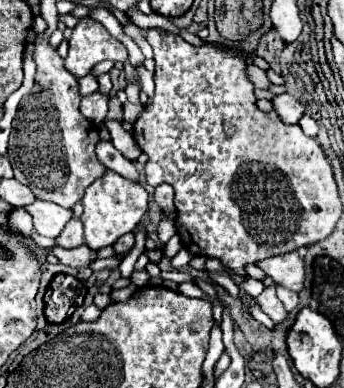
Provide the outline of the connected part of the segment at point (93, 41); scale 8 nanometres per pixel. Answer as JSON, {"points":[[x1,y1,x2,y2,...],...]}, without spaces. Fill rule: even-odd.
{"points":[[81,18,69,40,65,70,75,78,81,78,87,76,91,68,103,60,127,62,125,44,111,36,97,20]]}

